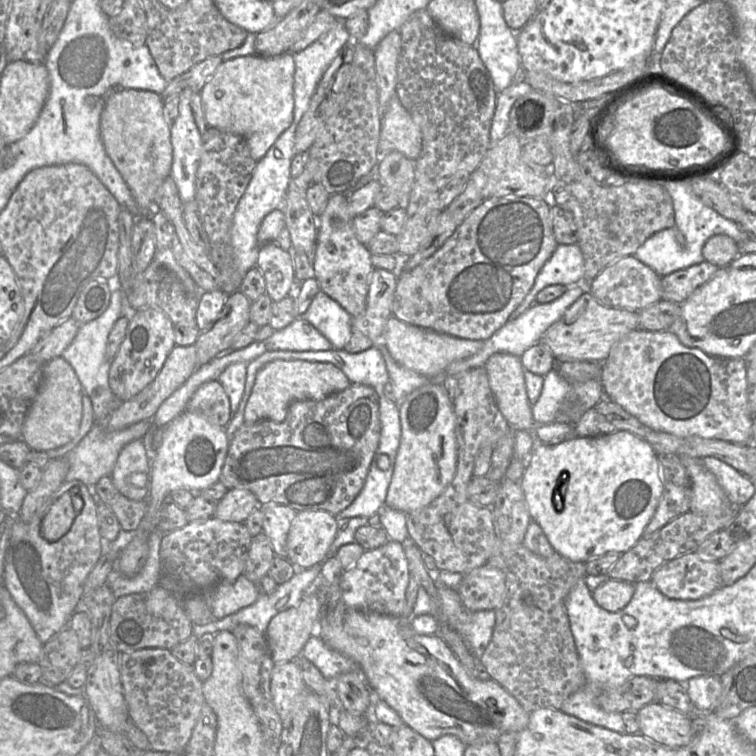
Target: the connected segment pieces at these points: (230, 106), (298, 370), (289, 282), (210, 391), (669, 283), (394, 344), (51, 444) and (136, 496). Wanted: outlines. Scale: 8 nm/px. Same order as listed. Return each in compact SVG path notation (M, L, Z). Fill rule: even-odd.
M291 52L277 56L254 54L223 61L200 92L208 126L244 137L251 156L258 162L292 124L294 74Z
M274 360L257 373L248 399L244 424L254 424L262 420L282 422L287 416L289 405L299 400L323 400L331 394L341 392L351 385L345 374L330 363L303 360Z
M276 243L260 247L256 267L264 276L266 294L273 302L292 295L300 284L295 278L293 251L285 251Z
M218 380L202 384L192 395L186 410L202 415L221 428L225 428L233 416L229 397Z
M704 260L662 276L662 300L681 304L695 289L707 282L718 269L718 266Z
M393 315L388 319L382 342L391 357L401 366L423 376L433 377L454 361L476 354L483 346L482 340L468 340L413 326L398 320Z
M63 357L46 362L39 392L32 402L22 426L21 438L31 450L48 451L67 444L78 433L82 420L83 387L70 365Z
M136 439L125 445L120 451L111 479L121 494L131 500L146 501L150 490L150 479L144 487L136 487L131 483L133 473L150 474L150 454L142 439Z

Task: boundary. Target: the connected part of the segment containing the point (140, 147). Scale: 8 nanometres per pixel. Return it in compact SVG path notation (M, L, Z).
M124 88L115 90L105 100L100 115L100 134L106 153L128 185L139 208L148 213L155 209L156 191L164 179L170 176L173 160L170 139L171 124L167 122L164 116L164 100L161 95L152 91Z

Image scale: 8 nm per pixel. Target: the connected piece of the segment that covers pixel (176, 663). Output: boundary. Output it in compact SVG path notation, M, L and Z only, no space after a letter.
M144 648L120 653L120 674L129 717L148 737L150 750L183 753L205 702L202 682L193 665L178 660L169 649Z

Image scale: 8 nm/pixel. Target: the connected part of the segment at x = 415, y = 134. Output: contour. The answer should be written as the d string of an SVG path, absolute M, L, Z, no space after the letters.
M395 93L381 116L381 132L378 145L380 156L397 151L415 161L422 149L419 126L402 106Z

